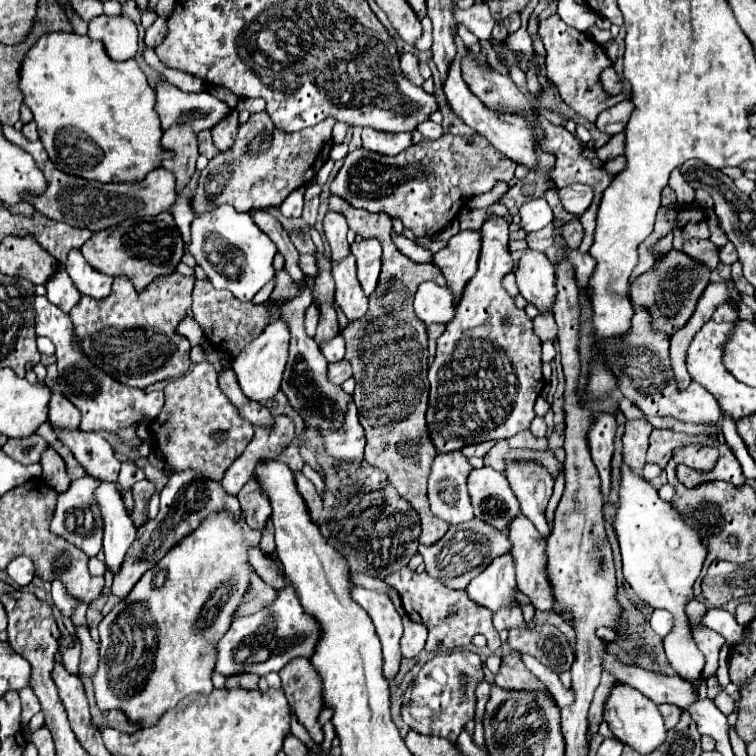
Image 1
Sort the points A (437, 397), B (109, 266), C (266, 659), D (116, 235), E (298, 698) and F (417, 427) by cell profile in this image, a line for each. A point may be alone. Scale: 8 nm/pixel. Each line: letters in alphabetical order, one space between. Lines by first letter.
A
B D
C
E
F

